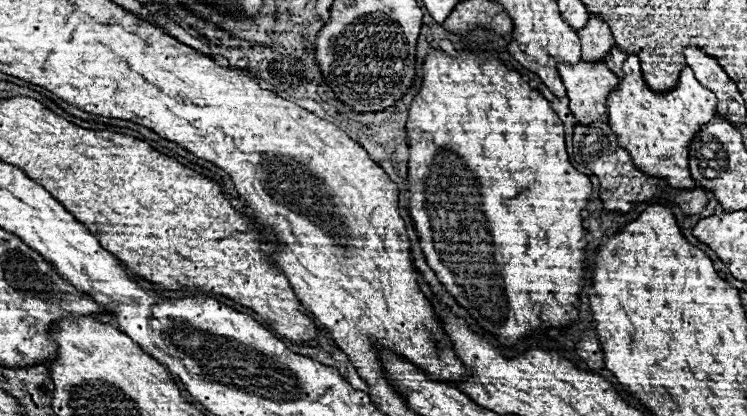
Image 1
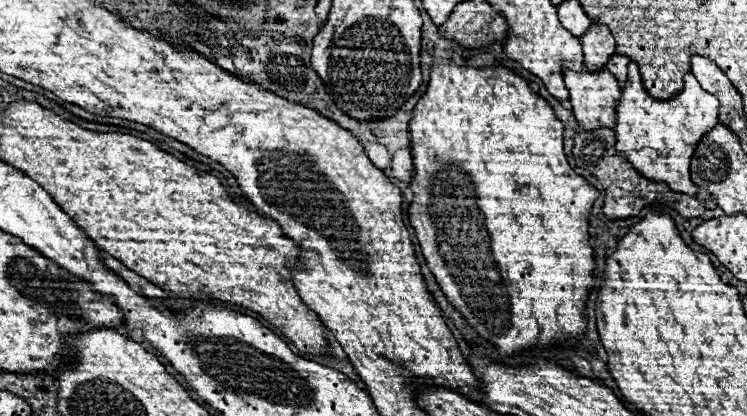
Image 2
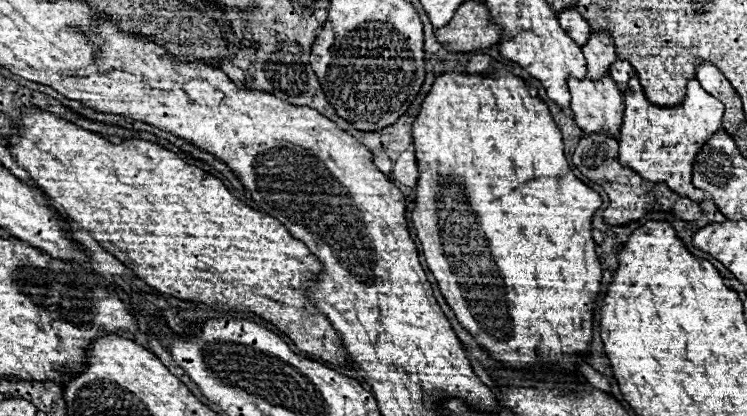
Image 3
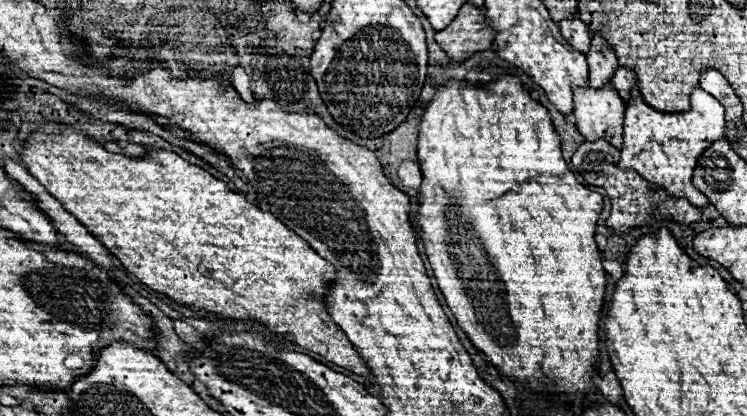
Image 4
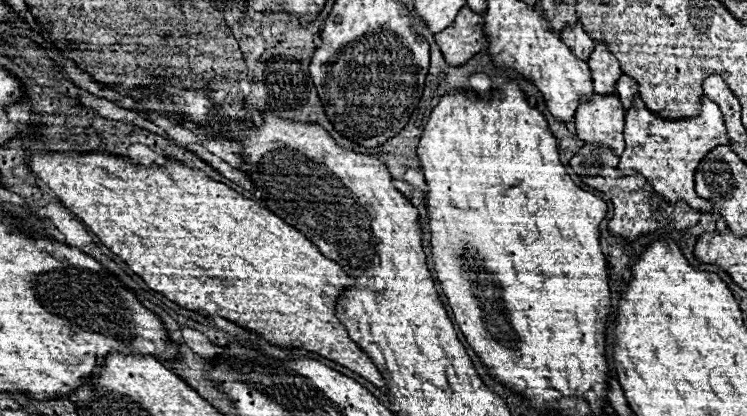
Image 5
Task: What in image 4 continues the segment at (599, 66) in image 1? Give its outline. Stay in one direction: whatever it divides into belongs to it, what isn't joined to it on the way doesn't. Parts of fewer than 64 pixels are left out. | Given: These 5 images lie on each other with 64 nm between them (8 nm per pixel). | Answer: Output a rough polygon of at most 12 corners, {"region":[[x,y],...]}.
{"region":[[612,84],[572,86],[576,128],[622,148],[624,102]]}

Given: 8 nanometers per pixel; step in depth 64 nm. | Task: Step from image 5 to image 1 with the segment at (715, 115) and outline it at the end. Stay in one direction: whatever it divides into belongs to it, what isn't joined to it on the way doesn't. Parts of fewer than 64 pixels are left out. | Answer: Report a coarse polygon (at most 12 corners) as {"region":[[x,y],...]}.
{"region":[[636,54],[606,96],[618,144],[646,174],[694,188],[688,146],[716,96],[688,66],[652,92]]}

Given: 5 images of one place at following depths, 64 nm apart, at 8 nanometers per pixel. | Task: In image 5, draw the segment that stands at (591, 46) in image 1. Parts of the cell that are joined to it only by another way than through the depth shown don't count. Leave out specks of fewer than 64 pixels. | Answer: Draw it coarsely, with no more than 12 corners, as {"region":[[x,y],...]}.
{"region":[[604,42],[588,60],[594,92],[614,94],[622,74]]}

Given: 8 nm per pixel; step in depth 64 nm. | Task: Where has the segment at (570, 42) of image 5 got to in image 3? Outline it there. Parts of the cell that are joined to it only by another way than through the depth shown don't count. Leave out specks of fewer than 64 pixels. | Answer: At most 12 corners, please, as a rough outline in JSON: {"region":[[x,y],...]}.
{"region":[[576,6],[560,12],[560,26],[576,44],[590,36],[590,24]]}

